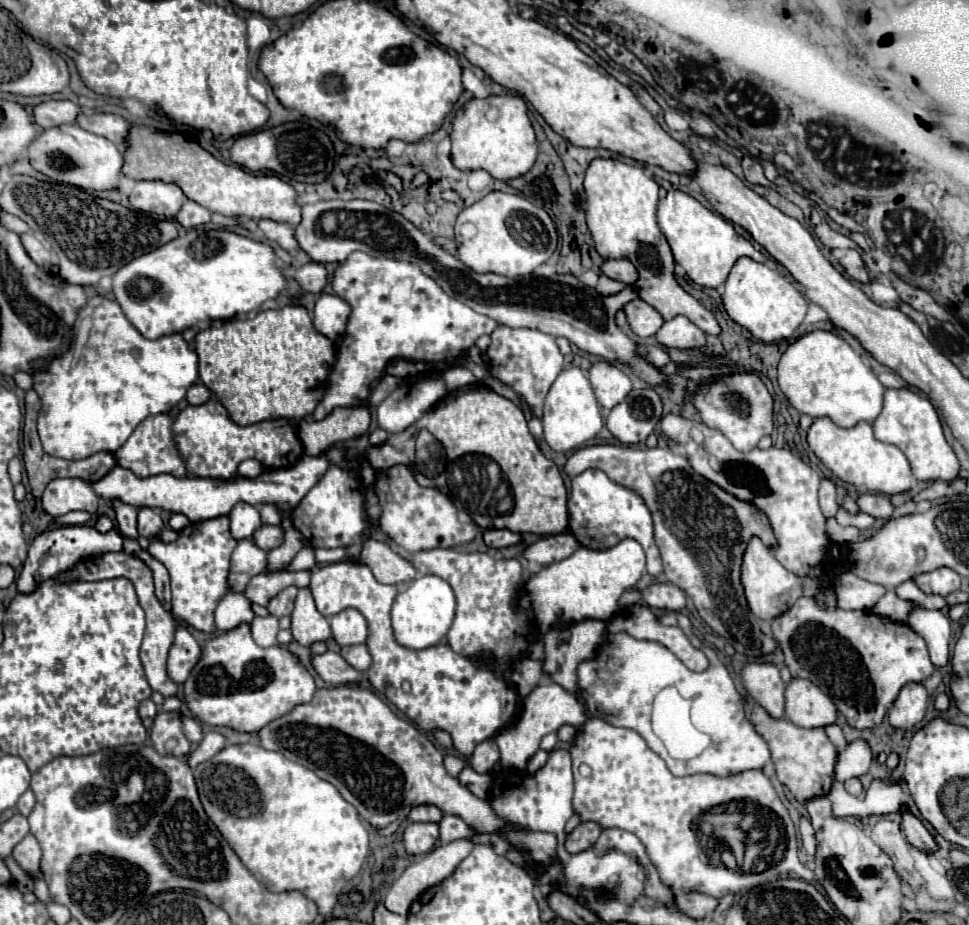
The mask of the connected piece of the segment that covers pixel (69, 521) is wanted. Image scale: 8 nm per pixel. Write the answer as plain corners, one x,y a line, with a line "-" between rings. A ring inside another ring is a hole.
67,512
65,516
59,516
55,518
55,524
57,526
77,526
77,524
83,524
91,518
91,514
87,512

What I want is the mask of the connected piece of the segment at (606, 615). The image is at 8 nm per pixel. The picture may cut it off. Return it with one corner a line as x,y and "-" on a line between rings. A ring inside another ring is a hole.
625,538
619,544
605,550
591,550
579,546
569,558
555,562
541,572
537,572
527,584
527,594
521,600
521,606
529,610
529,618
539,624
539,630
545,634
551,626
559,622
581,622
587,618
609,620
617,608
619,598
625,590
631,590
641,576
645,574
645,552
641,544
633,538

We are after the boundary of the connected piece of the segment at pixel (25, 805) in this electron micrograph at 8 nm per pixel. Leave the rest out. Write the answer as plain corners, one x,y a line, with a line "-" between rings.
31,789
25,791
17,802
17,810
19,810
19,814
29,816
29,812
31,812
31,810
33,810
33,806
35,806
35,802
36,800
33,791

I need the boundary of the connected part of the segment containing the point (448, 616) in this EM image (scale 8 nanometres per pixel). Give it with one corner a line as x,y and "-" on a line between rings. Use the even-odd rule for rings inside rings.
419,576
413,580
413,584
397,594
391,610
391,620
393,620
393,630
395,638
401,646
405,648
429,648
439,644
455,616
455,594
451,586
439,578
439,576

